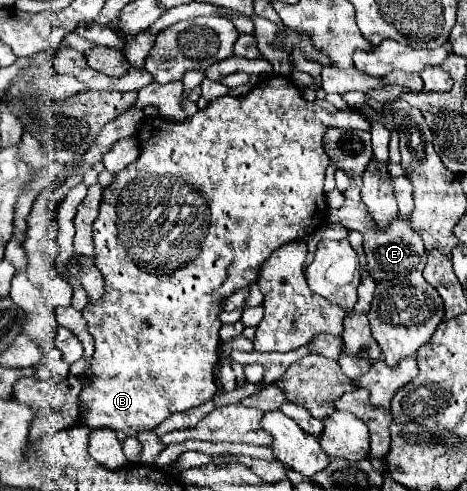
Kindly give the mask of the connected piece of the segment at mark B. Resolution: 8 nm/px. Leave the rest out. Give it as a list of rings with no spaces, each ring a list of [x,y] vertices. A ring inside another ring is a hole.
[[[269,77],[259,81],[249,93],[241,97],[225,95],[219,99],[213,99],[207,109],[197,111],[187,121],[167,121],[161,117],[145,117],[143,125],[139,127],[137,141],[141,147],[141,153],[137,161],[127,165],[123,171],[115,173],[115,179],[111,185],[103,189],[99,215],[93,223],[93,245],[95,245],[95,265],[101,271],[105,279],[105,293],[101,297],[101,303],[89,303],[83,309],[83,317],[87,321],[89,333],[95,341],[95,353],[91,359],[91,365],[83,371],[81,377],[85,377],[89,383],[83,385],[79,393],[79,409],[81,409],[81,421],[83,425],[91,429],[107,427],[113,431],[123,431],[127,437],[135,437],[139,431],[155,429],[161,421],[165,421],[169,415],[177,411],[187,411],[191,407],[199,407],[205,401],[209,401],[217,387],[213,383],[213,373],[219,365],[219,329],[221,321],[217,319],[221,311],[221,301],[231,295],[235,289],[247,287],[255,283],[255,277],[259,277],[259,265],[281,245],[291,243],[295,239],[303,239],[319,225],[325,223],[327,215],[327,203],[323,195],[323,177],[325,169],[329,165],[329,157],[323,151],[323,135],[329,127],[341,129],[357,129],[369,131],[371,123],[353,109],[337,109],[327,101],[307,101],[299,93],[297,85],[291,79],[285,77]]]

